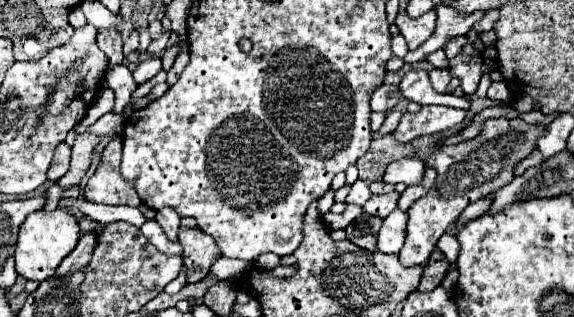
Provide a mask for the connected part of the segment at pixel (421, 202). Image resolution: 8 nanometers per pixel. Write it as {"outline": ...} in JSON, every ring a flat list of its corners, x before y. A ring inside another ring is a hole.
{"outline":[[494,117,486,119,484,129,478,137,460,141,456,145,438,147,424,161,426,167,436,169,442,177,442,191,432,187,424,197,414,201,408,209,408,233,402,251,398,253,404,267,424,265,436,247,436,241,448,231,448,227,458,219,458,215,474,201,496,193,514,177,516,165,526,159,534,149,540,135,546,133,544,125,530,125,520,117]]}

